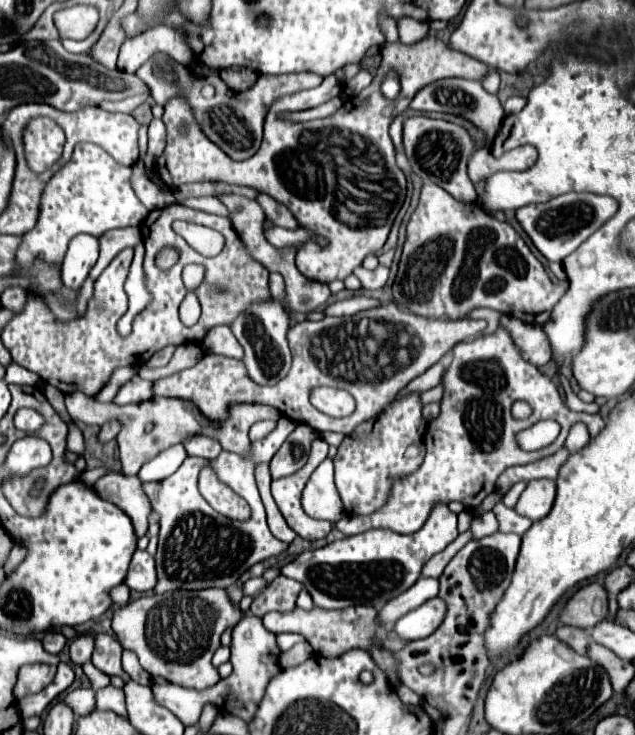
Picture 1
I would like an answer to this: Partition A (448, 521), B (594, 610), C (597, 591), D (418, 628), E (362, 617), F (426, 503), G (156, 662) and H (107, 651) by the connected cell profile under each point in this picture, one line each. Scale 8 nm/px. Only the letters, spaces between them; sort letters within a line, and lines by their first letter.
A
B C
D
E
F
G
H

